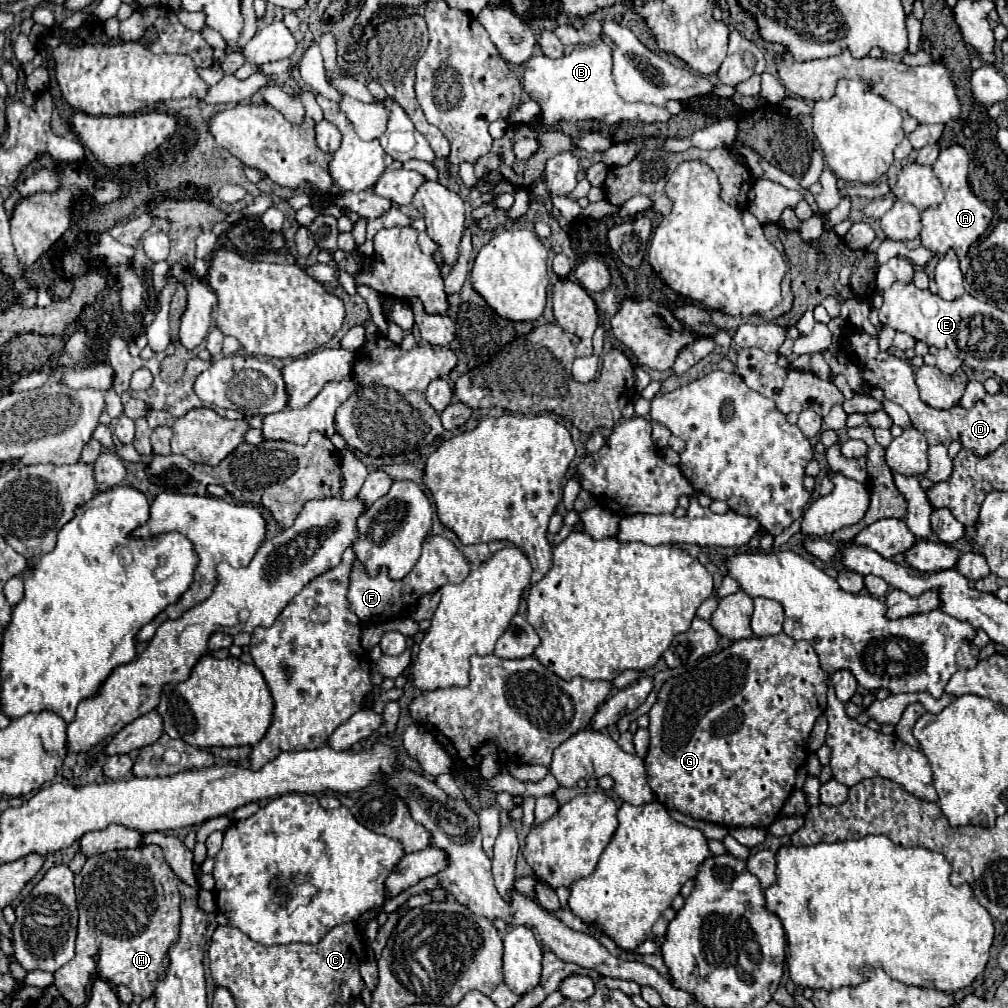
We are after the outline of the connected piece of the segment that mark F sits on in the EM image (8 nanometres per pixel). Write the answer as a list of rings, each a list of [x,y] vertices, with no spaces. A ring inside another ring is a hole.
[[[430,534],[422,542],[422,554],[416,566],[408,572],[402,580],[390,580],[388,568],[380,568],[378,576],[370,576],[366,572],[366,566],[360,560],[354,560],[352,564],[352,576],[350,576],[350,588],[348,588],[348,602],[350,610],[360,618],[360,622],[382,622],[394,616],[408,614],[414,610],[416,602],[430,594],[432,590],[442,588],[444,584],[460,584],[470,574],[470,562],[468,558],[448,540],[442,536]]]

